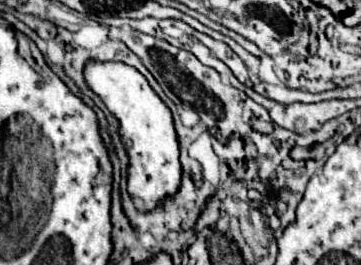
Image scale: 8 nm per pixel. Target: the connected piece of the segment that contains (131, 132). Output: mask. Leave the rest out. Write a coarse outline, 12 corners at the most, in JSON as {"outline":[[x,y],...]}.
{"outline":[[91,61],[87,85],[119,119],[129,193],[153,209],[179,189],[169,107],[125,63]]}

